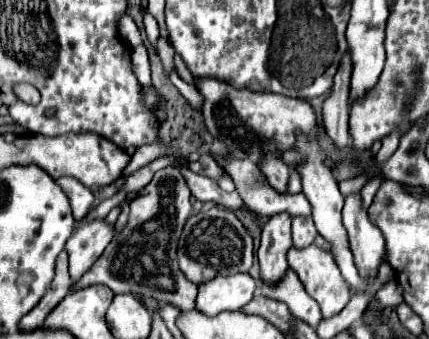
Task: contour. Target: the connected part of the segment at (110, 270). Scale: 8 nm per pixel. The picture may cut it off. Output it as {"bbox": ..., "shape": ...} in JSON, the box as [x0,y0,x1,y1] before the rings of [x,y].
{"bbox":[74,166,198,310],"shape":[[[168,166],[158,170],[148,186],[144,186],[132,200],[124,200],[112,242],[74,288],[104,284],[114,294],[130,292],[138,298],[154,298],[172,304],[178,310],[192,310],[198,286],[180,272],[176,254],[182,228],[190,214],[190,190],[178,168]]]}

